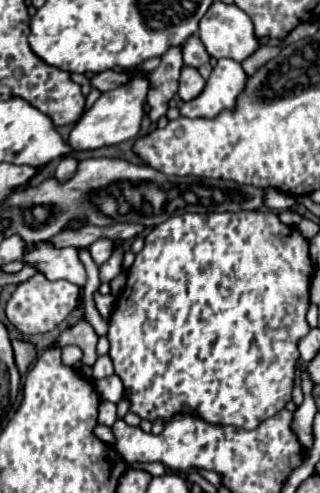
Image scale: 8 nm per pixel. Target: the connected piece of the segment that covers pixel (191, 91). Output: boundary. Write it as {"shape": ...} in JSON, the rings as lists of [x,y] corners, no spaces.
{"shape":[[[188,66],[182,68],[178,96],[180,96],[184,102],[190,102],[190,100],[194,100],[196,96],[200,96],[202,90],[204,90],[204,86],[206,86],[206,80],[198,74],[198,70],[188,68]]]}

